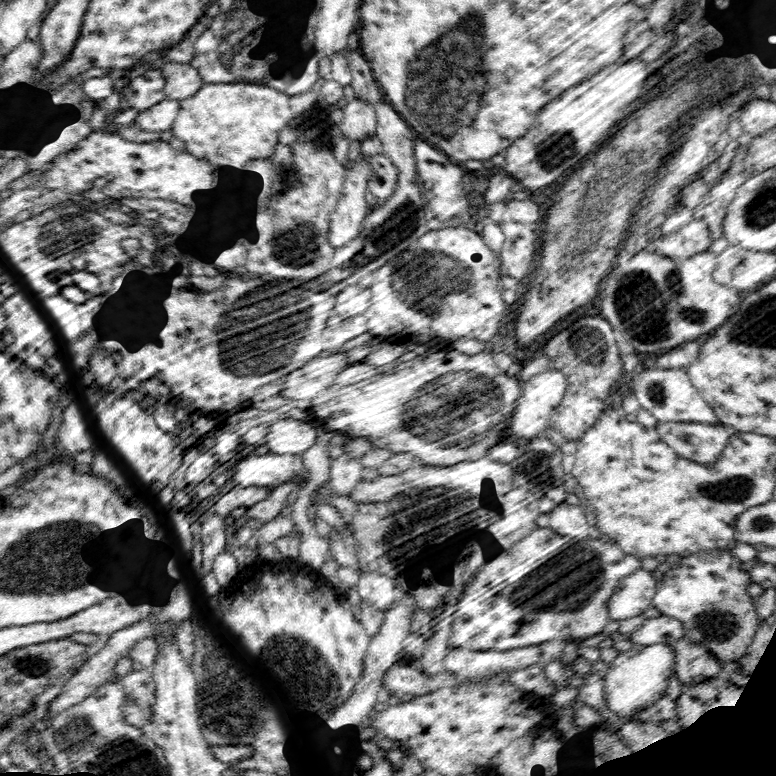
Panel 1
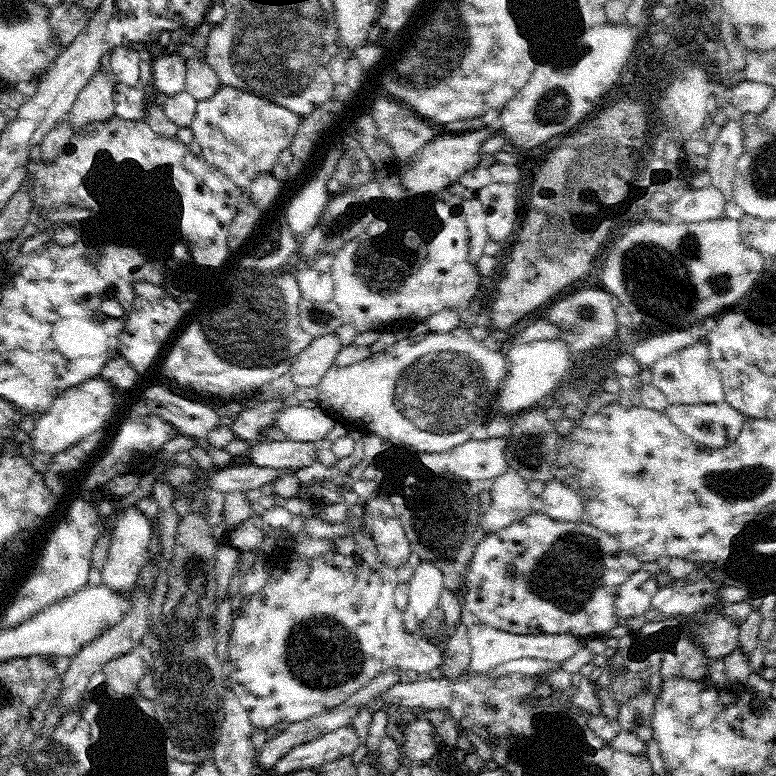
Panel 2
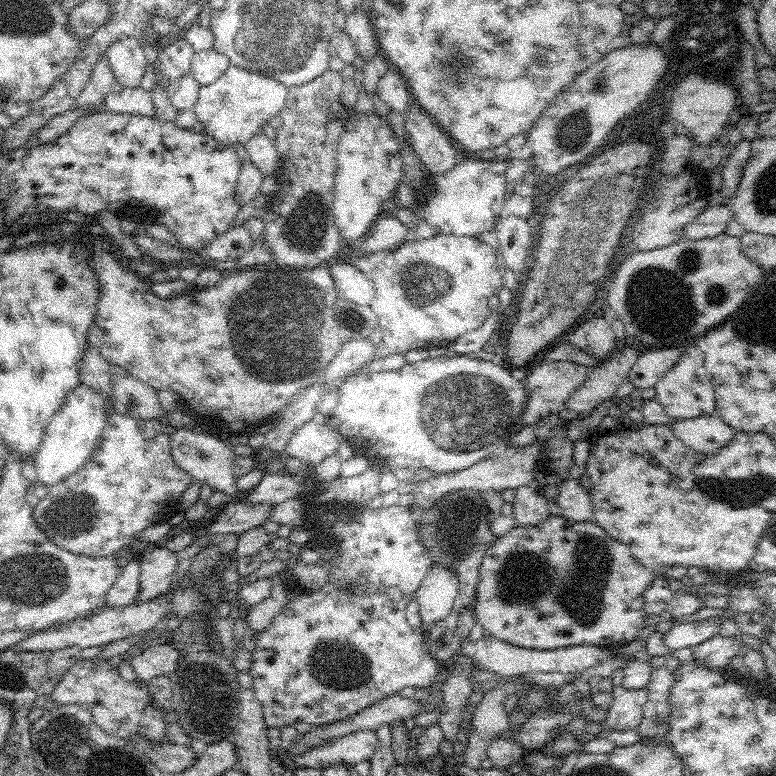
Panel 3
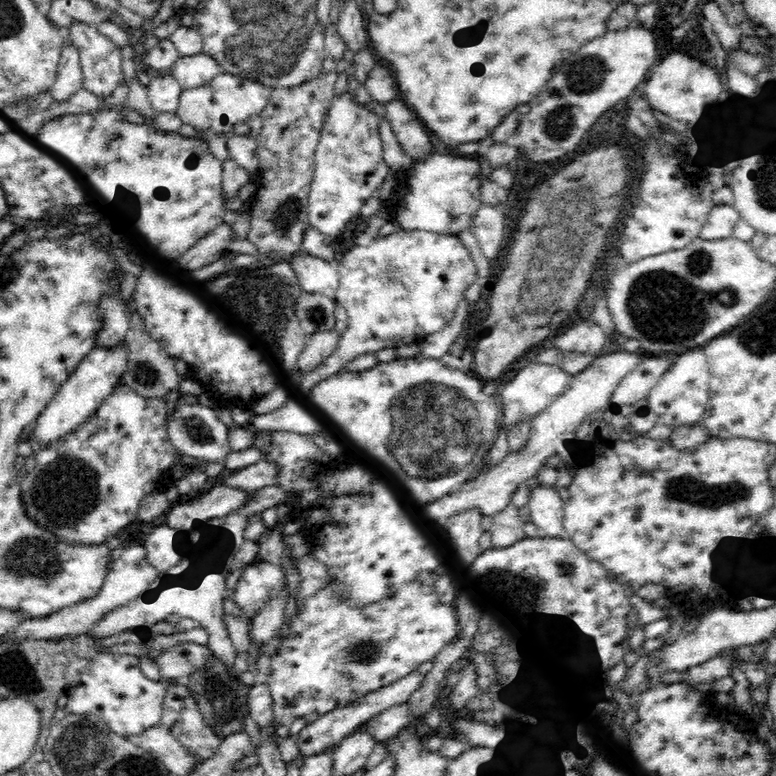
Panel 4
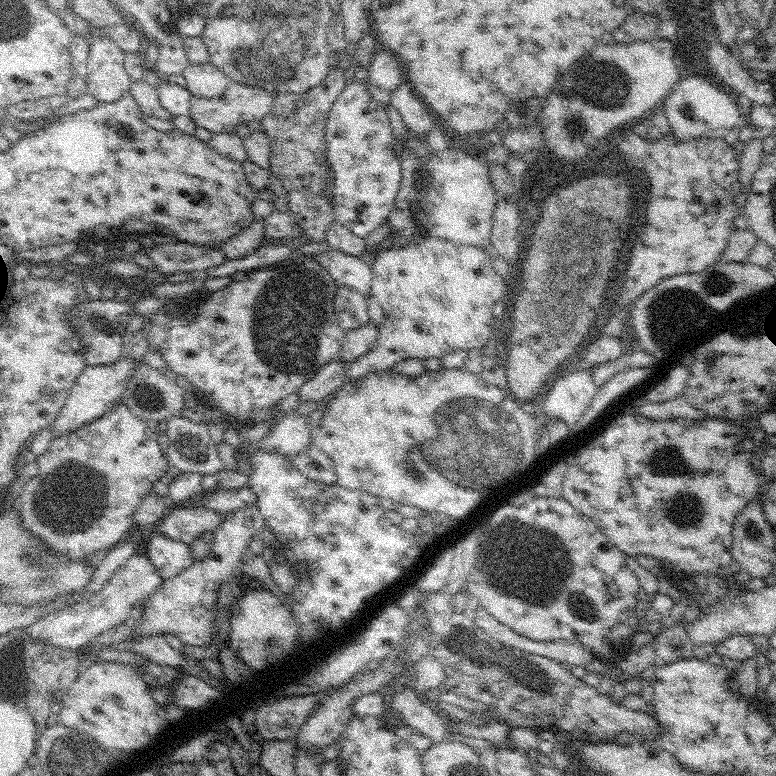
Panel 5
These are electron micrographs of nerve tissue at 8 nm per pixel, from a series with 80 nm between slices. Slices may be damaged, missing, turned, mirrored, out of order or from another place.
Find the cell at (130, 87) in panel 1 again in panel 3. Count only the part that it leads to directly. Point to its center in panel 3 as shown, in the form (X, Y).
(176, 60)

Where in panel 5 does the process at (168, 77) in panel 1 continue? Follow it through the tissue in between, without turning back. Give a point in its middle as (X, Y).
(204, 81)

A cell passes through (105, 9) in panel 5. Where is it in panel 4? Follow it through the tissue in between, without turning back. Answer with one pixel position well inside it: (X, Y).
(78, 9)

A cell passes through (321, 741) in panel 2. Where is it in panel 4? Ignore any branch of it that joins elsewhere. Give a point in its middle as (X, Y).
(390, 722)

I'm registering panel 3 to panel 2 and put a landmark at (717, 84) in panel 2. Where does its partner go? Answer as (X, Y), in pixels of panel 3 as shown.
(738, 113)

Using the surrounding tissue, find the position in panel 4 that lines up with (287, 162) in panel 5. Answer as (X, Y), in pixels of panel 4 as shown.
(268, 154)

